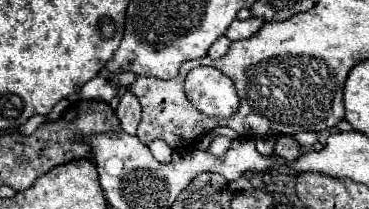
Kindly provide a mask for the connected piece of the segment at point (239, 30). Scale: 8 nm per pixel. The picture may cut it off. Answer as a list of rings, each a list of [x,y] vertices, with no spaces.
[[[248,18],[248,20],[234,20],[232,26],[226,30],[226,36],[234,42],[234,40],[244,40],[254,36],[260,28],[262,28],[264,20],[262,18]]]

